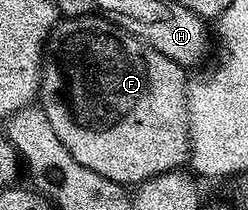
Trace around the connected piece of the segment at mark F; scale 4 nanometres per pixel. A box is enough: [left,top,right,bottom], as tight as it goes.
[38,17,190,187]

